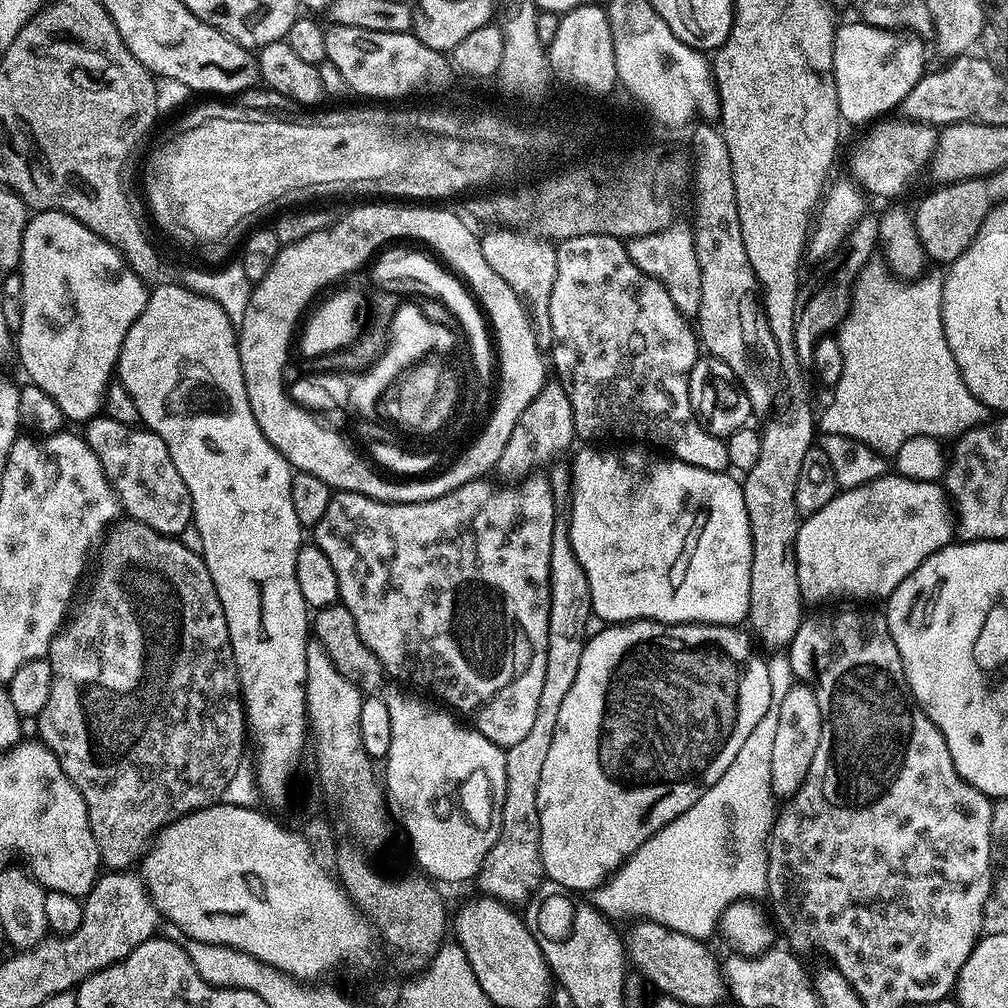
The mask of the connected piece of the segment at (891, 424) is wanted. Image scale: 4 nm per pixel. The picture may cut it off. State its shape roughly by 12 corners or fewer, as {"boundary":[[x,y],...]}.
{"boundary":[[860,271],[823,435],[888,458],[984,423],[944,277]]}

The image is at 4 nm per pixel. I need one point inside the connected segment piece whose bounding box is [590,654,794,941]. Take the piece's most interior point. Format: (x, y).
(715, 855)

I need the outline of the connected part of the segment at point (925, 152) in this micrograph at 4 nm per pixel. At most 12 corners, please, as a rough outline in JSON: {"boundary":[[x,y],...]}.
{"boundary":[[881,123],[856,158],[872,192],[904,192],[929,167],[935,127]]}

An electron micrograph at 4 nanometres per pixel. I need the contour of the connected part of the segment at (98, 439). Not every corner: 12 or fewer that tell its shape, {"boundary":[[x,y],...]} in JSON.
{"boundary":[[93,417],[84,439],[131,519],[173,538],[190,490],[158,434]]}

